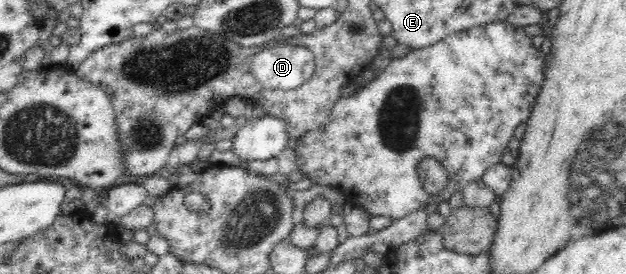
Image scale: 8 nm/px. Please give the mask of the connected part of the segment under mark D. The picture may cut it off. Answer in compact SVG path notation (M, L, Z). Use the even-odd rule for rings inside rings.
M274 44L251 58L251 71L265 89L298 88L315 70L312 51L303 46Z

